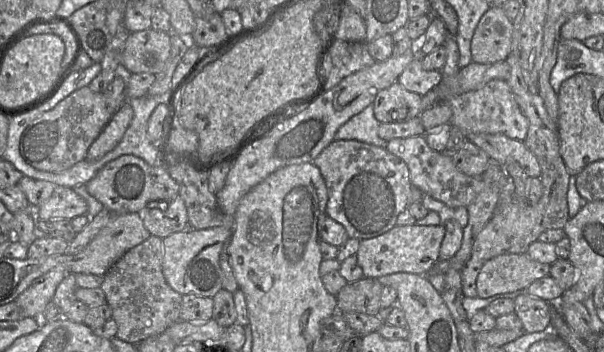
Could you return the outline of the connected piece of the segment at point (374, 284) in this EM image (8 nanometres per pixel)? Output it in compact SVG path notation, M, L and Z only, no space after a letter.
M362 278L347 283L335 296L337 311L360 312L377 316L380 308L382 285L377 279Z

